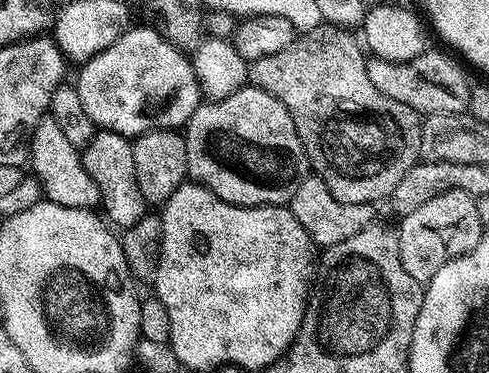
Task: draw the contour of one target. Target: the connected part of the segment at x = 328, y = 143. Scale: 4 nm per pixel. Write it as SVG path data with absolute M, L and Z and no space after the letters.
M329 24L299 33L284 52L260 56L260 60L249 63L248 82L276 96L276 100L288 108L309 169L311 166L314 169L311 171L324 180L328 192L332 192L336 200L344 204L378 204L381 198L382 201L389 199L392 188L400 184L404 172L414 165L420 129L417 125L405 126L412 114L404 104L384 96L384 92L376 92L372 80L368 80L367 55L359 39L350 34L353 33L347 27Z

